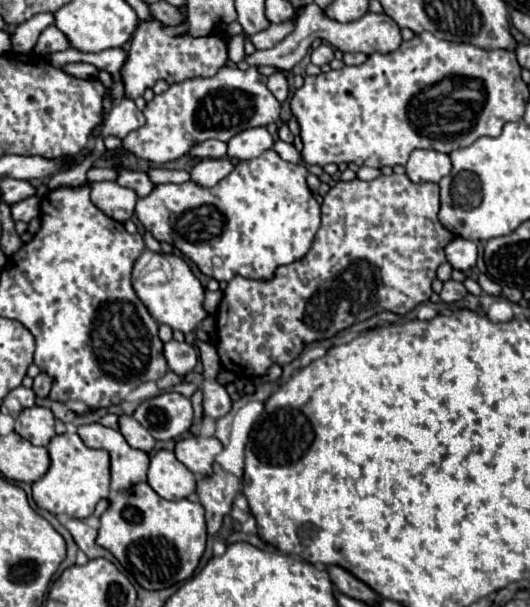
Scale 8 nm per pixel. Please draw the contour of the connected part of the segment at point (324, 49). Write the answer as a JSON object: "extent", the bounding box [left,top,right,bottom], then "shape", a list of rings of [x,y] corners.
{"extent":[312,44,334,66],"shape":[[[320,44],[314,52],[312,52],[312,64],[316,66],[324,66],[330,64],[334,60],[334,50],[328,44]]]}

